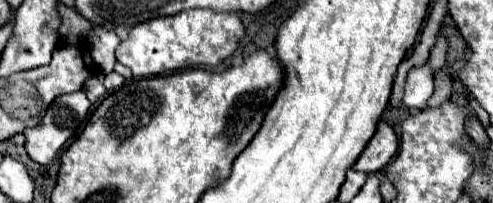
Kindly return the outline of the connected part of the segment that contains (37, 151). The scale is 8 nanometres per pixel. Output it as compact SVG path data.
M84 91L56 97L40 125L24 131L30 159L40 165L50 165L62 145L76 133L76 119L86 119L88 109L90 101Z

